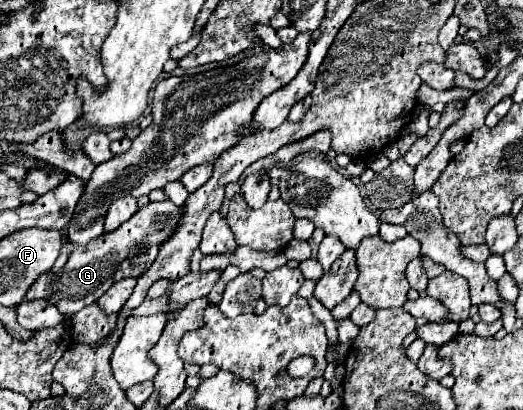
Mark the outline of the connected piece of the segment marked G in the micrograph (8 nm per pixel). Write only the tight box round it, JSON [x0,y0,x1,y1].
[25,200,183,314]

